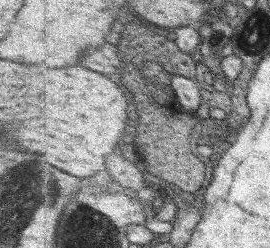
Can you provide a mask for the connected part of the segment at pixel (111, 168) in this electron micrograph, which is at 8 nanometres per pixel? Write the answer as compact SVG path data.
M117 151L117 153L110 153L105 157L105 170L109 174L112 184L121 190L132 193L141 188L149 187L149 183L145 181L145 177L137 169L137 165L119 155Z

